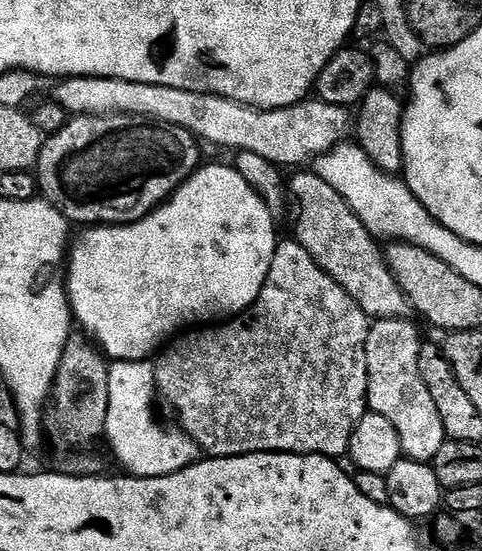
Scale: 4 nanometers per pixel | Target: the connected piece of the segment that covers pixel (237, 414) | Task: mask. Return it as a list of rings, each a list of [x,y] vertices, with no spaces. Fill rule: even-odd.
[[[295,241],[278,242],[275,257],[271,257],[271,269],[267,273],[267,281],[259,293],[259,297],[249,306],[248,311],[238,315],[235,319],[222,322],[220,325],[205,325],[200,329],[189,329],[180,337],[174,338],[160,352],[156,360],[156,390],[160,398],[166,399],[177,410],[180,430],[184,431],[197,443],[206,456],[214,459],[235,457],[236,455],[250,455],[264,451],[286,451],[292,455],[328,455],[341,457],[348,452],[349,438],[359,425],[359,421],[367,413],[369,406],[369,378],[367,377],[367,333],[371,326],[369,316],[355,305],[353,298],[340,287],[335,280],[323,273],[319,265]]]

